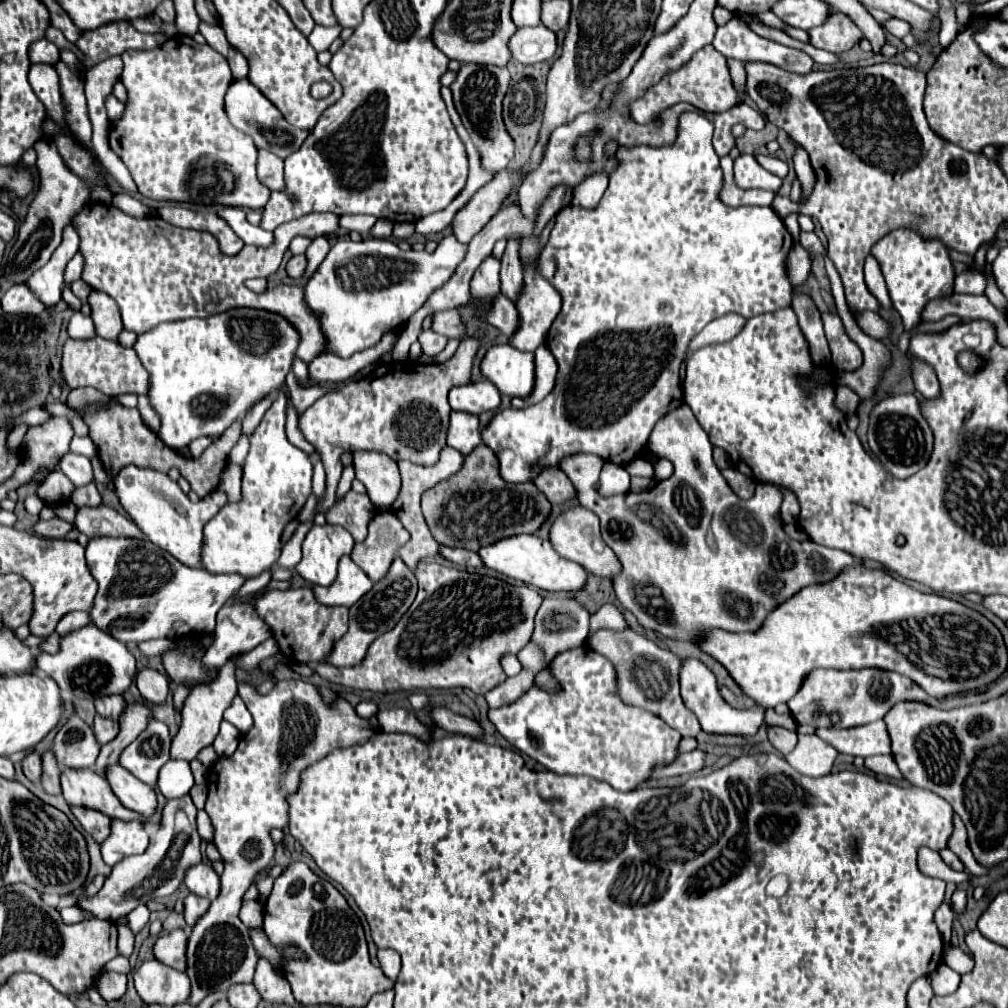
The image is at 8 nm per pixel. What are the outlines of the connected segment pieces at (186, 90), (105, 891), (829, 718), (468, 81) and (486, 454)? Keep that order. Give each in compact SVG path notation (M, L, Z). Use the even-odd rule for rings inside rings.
M175 35L161 46L149 51L125 51L121 55L121 58L125 61L125 67L123 67L120 80L123 85L125 85L125 89L127 89L127 103L125 105L123 117L111 123L109 145L111 145L113 153L127 165L127 169L129 169L131 175L133 175L133 179L137 179L139 193L141 193L143 197L147 197L147 199L153 199L153 201L177 201L177 203L179 203L179 201L187 201L187 203L193 203L193 205L227 205L227 207L231 205L231 207L263 209L265 203L269 201L269 193L271 193L271 191L269 191L269 189L257 179L257 175L255 175L257 147L255 147L253 139L249 139L249 135L237 131L237 129L227 121L225 109L223 109L223 97L225 97L225 93L227 93L227 87L229 87L231 81L233 81L233 75L231 75L231 71L229 71L227 59L223 59L223 55L215 53L207 43L198 44L192 37L185 35ZM199 157L209 157L209 159L213 159L213 161L217 161L217 163L209 163L209 159L201 159L201 163L197 163L197 167L193 169L193 165L195 165L195 161L197 161Z
M183 795L179 799L167 801L163 809L161 827L157 833L151 835L151 843L143 855L133 855L129 859L123 859L113 867L113 873L107 877L103 889L95 897L79 897L79 907L91 911L97 919L105 921L117 921L117 917L127 915L141 903L149 903L151 899L169 897L179 889L179 885L185 881L185 871L193 867L193 863L201 863L201 837L197 833L195 825L195 805L191 801L191 795ZM177 811L183 811L187 815L189 827L181 827L177 823Z
M816 669L805 677L803 691L799 691L789 707L797 723L813 725L813 727L857 727L865 723L873 723L883 719L889 709L899 701L921 701L933 707L951 709L957 705L969 705L977 699L987 699L987 693L981 695L963 695L963 697L949 697L949 699L935 699L929 697L917 683L911 683L907 677L881 671L881 669L859 669L859 671L835 671L835 669Z
M465 63L457 73L457 81L451 85L457 113L461 115L463 125L469 131L471 141L475 143L481 155L481 167L493 173L505 169L515 155L513 137L509 135L509 131L505 131L505 121L503 121L503 97L509 89L509 83L511 75L507 67Z
M485 445L465 457L465 465L457 475L425 491L421 507L433 537L441 545L469 551L479 551L513 535L533 535L551 513L549 499L533 483L505 483L501 479L497 455Z

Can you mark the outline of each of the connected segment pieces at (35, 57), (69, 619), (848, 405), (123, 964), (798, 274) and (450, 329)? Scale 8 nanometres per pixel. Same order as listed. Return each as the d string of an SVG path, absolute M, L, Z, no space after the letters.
M41 39L41 41L31 45L29 59L31 59L31 63L49 63L49 65L55 65L59 61L59 49L51 41Z
M73 611L73 613L65 615L65 617L59 621L57 633L59 633L61 637L65 637L65 635L69 635L69 631L77 631L77 629L81 629L81 627L87 627L89 623L91 623L89 613L85 613L85 611Z
M839 385L837 387L837 401L835 401L835 405L841 411L845 411L845 413L851 415L851 413L855 413L855 409L859 405L859 395L853 389L849 389L847 385Z
M118 955L117 957L109 961L109 963L107 963L107 965L105 966L105 969L107 971L115 971L124 974L128 974L132 971L129 959L123 957L122 955Z
M799 243L793 245L789 259L787 259L787 267L789 267L791 285L801 287L805 283L809 271L811 271L811 259L809 259L809 253Z
M447 309L447 311L435 313L431 329L439 335L445 335L447 339L459 339L459 341L467 335L467 327L457 309Z

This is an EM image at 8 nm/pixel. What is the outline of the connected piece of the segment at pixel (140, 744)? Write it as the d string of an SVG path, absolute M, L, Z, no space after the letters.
M151 719L149 727L125 747L119 765L133 773L139 781L155 787L159 769L169 761L171 735L165 723Z

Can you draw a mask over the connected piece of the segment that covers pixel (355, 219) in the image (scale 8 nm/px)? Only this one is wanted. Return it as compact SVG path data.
M345 215L341 217L341 227L345 231L357 231L357 233L369 233L369 229L375 225L375 215Z

